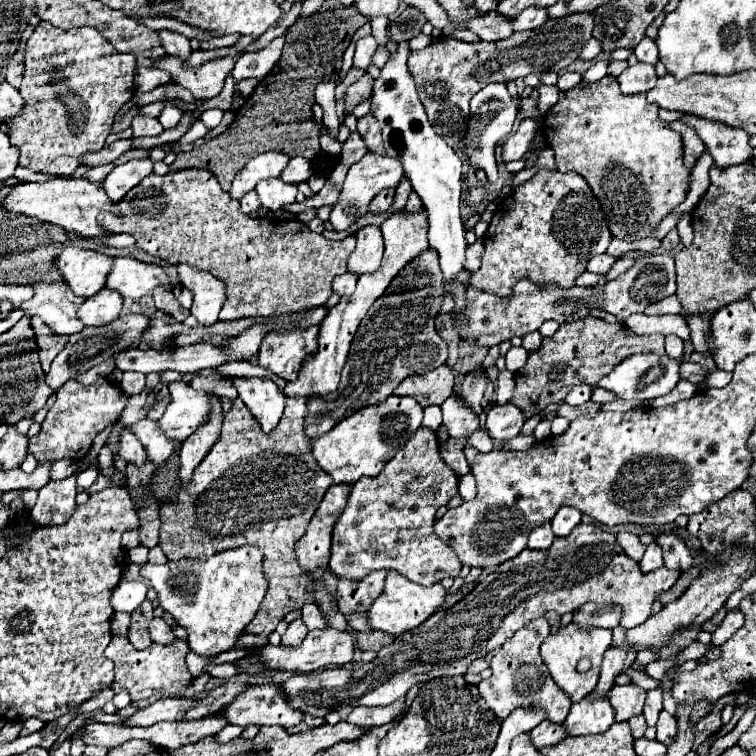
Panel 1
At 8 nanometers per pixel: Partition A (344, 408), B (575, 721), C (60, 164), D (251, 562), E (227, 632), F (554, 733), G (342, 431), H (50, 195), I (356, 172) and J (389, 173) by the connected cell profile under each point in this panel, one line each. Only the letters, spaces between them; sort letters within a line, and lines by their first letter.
A
B
C
D E
F
G
H
I J

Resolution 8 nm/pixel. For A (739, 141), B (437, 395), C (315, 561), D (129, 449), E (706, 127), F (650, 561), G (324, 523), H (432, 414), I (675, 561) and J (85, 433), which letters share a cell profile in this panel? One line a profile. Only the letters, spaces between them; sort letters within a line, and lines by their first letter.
A E
B
C G
D
F
H
I
J

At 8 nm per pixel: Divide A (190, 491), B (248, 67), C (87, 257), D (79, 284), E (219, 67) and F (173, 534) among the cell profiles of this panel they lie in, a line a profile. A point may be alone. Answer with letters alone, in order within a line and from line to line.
A F
B
C D
E

